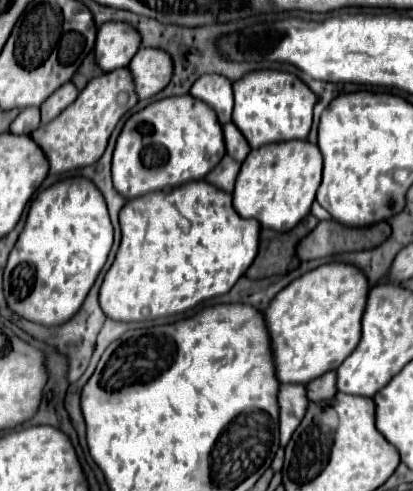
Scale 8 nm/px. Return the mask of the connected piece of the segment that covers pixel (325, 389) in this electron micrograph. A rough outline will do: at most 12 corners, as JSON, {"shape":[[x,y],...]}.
{"shape":[[336,371],[316,377],[308,385],[310,401],[336,395]]}

